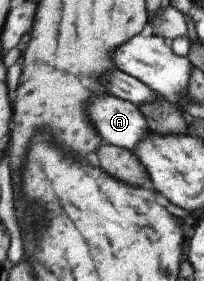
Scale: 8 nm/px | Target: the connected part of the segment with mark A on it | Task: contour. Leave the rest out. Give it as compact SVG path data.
M110 95L96 97L86 111L94 129L106 143L130 152L146 133L146 118L142 117L137 106L124 99Z

